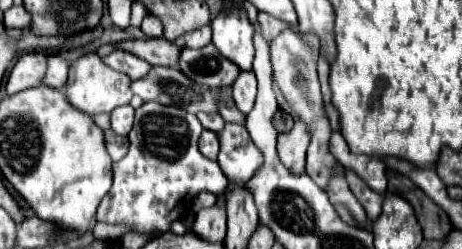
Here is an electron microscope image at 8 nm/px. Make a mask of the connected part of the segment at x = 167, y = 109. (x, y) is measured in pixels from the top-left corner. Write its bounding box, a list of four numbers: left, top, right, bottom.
[97,102,229,232]

